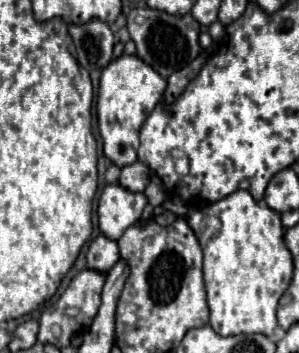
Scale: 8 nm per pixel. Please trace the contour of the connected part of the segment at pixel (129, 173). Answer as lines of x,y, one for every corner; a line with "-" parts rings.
134,162
128,168
122,168
120,186
130,190
130,192
144,192
146,182
148,182
148,172
150,172
148,166
144,166
140,162

